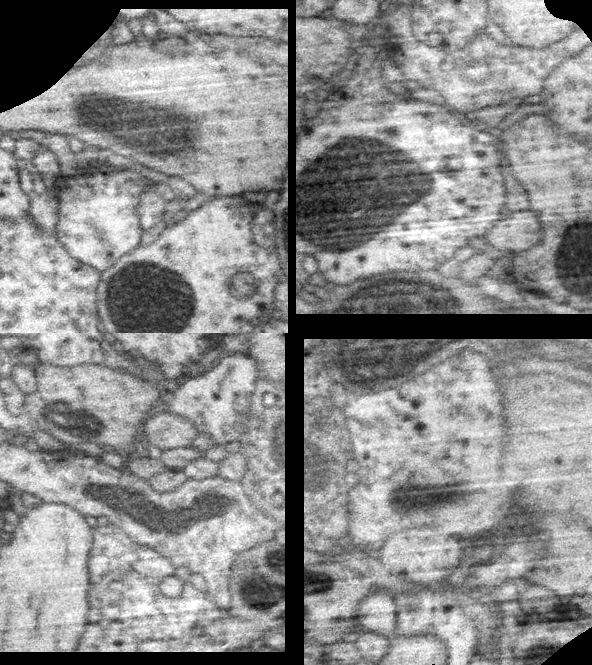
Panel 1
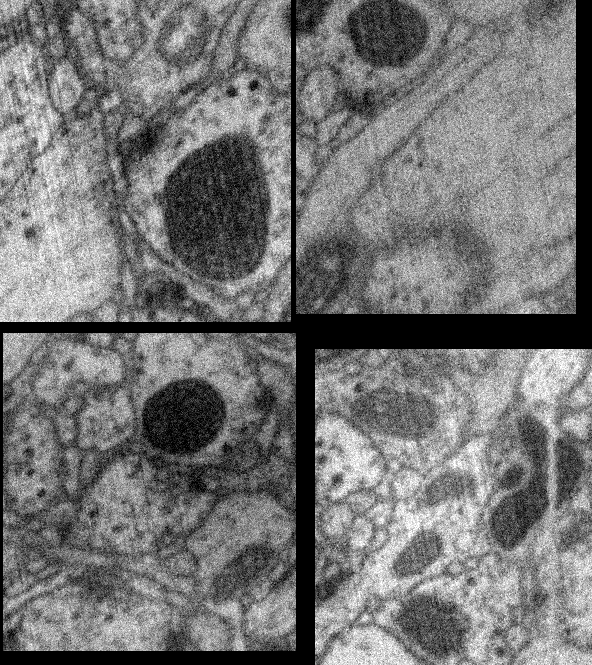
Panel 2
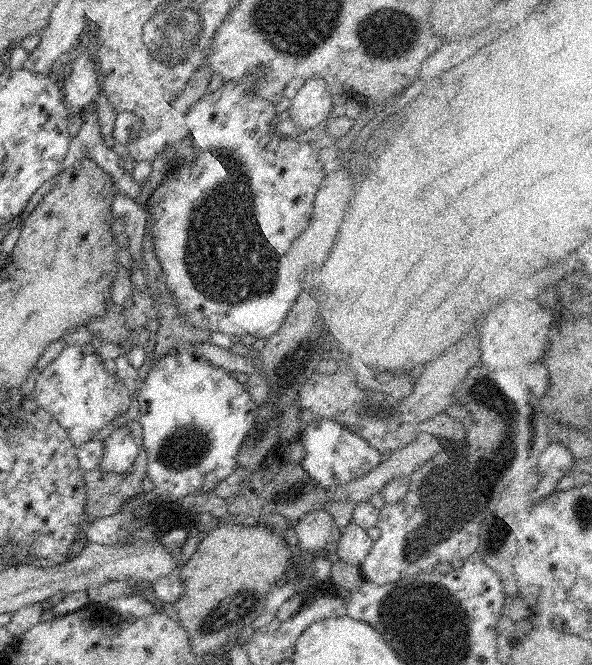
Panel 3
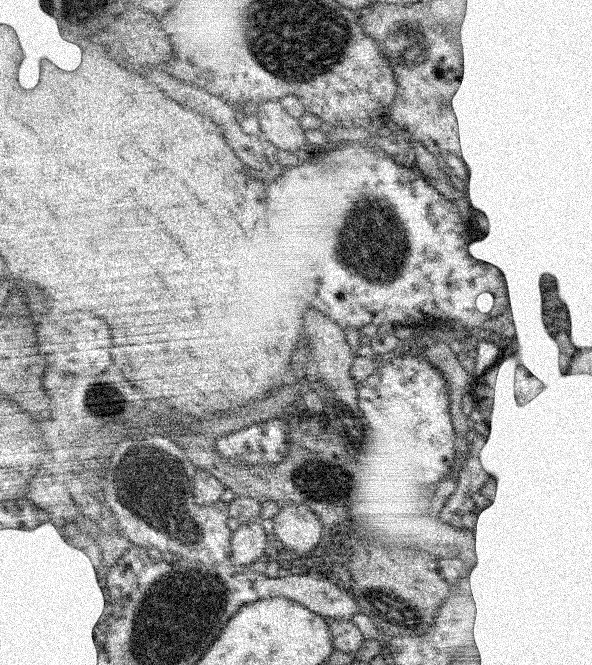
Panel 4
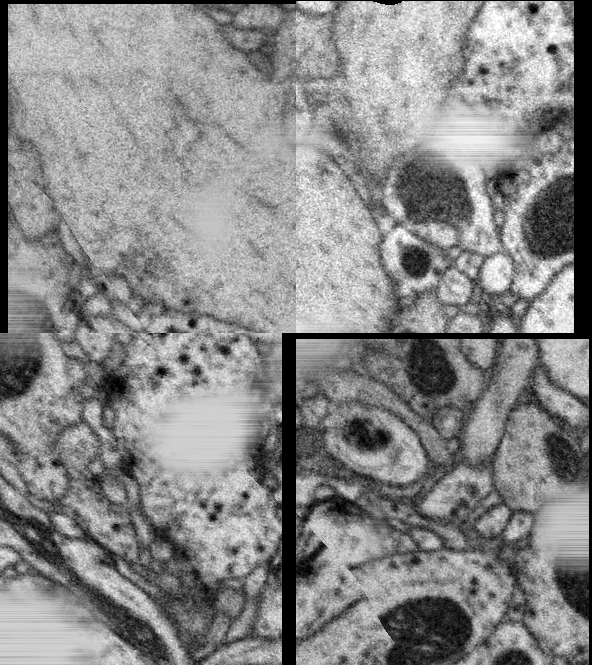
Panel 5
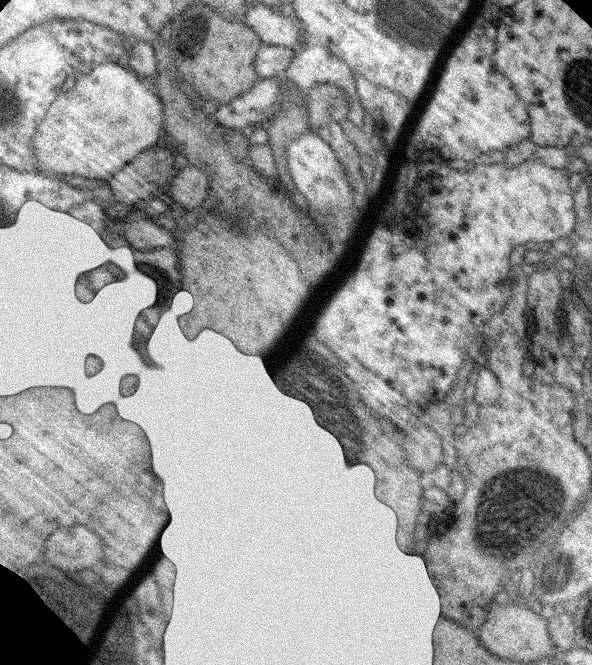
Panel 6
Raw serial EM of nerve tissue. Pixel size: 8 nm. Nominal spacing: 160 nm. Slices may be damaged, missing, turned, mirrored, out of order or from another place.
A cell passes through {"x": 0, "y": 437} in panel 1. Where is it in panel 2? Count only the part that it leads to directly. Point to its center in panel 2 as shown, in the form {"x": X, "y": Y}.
{"x": 210, "y": 634}

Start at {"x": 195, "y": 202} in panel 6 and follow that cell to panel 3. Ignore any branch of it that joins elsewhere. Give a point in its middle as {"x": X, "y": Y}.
{"x": 314, "y": 531}

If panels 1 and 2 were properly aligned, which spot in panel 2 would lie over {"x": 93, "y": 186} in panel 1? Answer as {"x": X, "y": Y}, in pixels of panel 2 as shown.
{"x": 62, "y": 395}

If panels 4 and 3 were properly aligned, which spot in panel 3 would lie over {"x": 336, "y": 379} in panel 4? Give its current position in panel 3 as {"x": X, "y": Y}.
{"x": 266, "y": 393}

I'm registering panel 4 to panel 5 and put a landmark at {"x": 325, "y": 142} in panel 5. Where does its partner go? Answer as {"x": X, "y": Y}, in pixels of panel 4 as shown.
{"x": 114, "y": 381}

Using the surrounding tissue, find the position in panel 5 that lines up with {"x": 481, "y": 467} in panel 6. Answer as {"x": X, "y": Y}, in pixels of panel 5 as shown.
{"x": 52, "y": 370}

